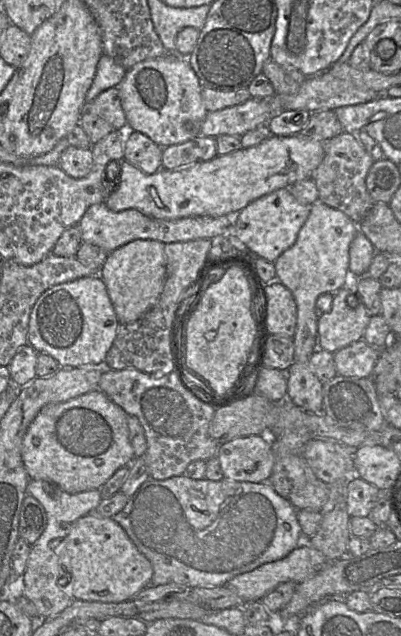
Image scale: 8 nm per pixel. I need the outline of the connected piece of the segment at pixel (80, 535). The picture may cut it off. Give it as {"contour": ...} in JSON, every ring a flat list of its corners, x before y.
{"contour":[[92,513,79,518,66,535,66,550,73,576,73,599,121,603,133,599,151,584,151,562,137,549,113,518,99,517]]}

